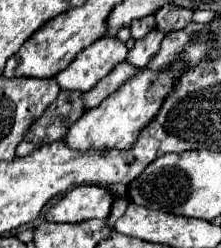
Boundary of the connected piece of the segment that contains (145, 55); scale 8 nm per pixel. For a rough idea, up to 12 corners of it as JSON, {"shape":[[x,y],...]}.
{"shape":[[152,29],[136,39],[126,61],[146,67],[160,51],[164,33]]}

